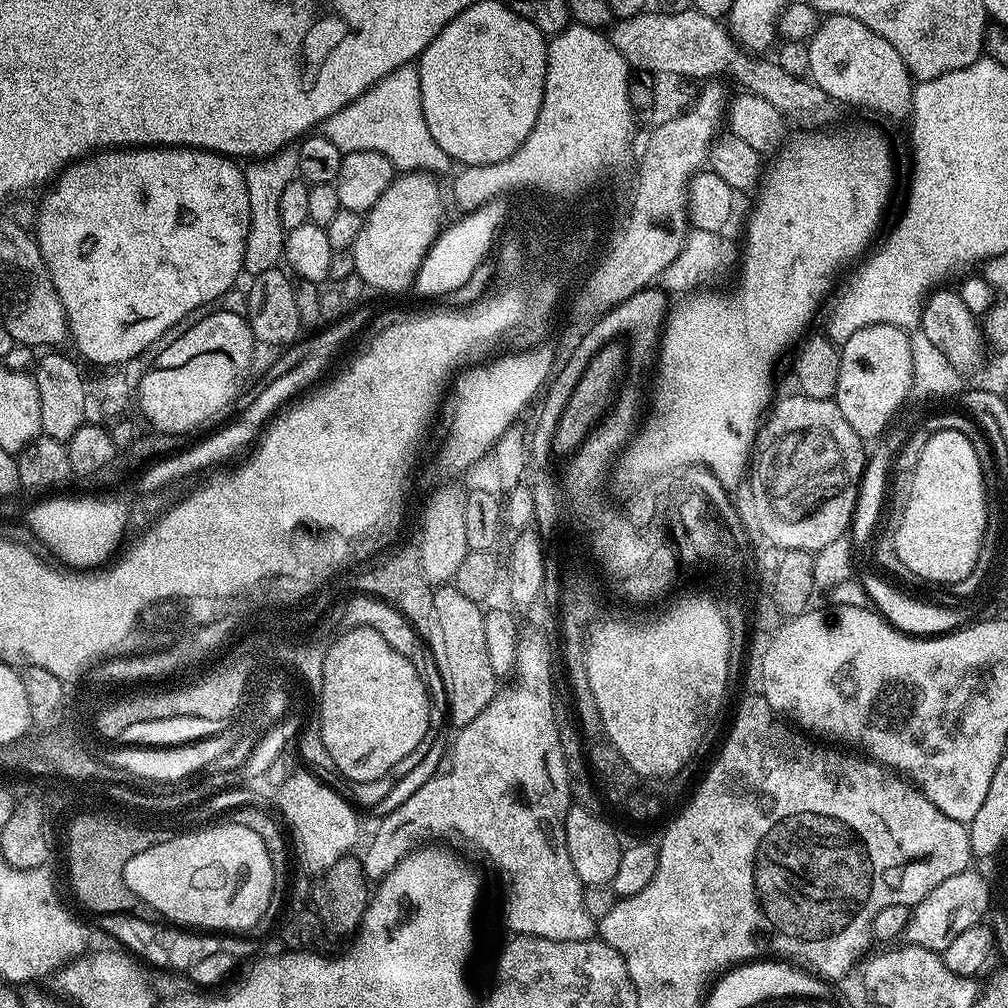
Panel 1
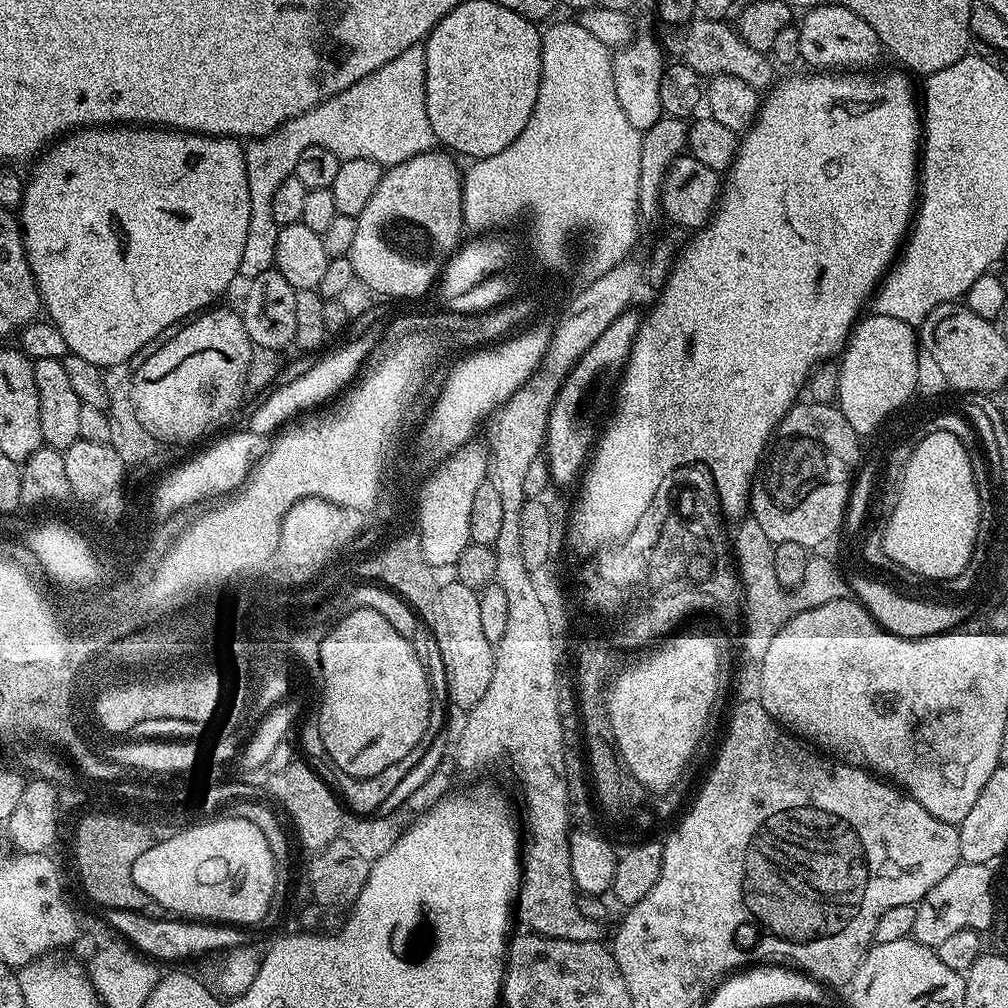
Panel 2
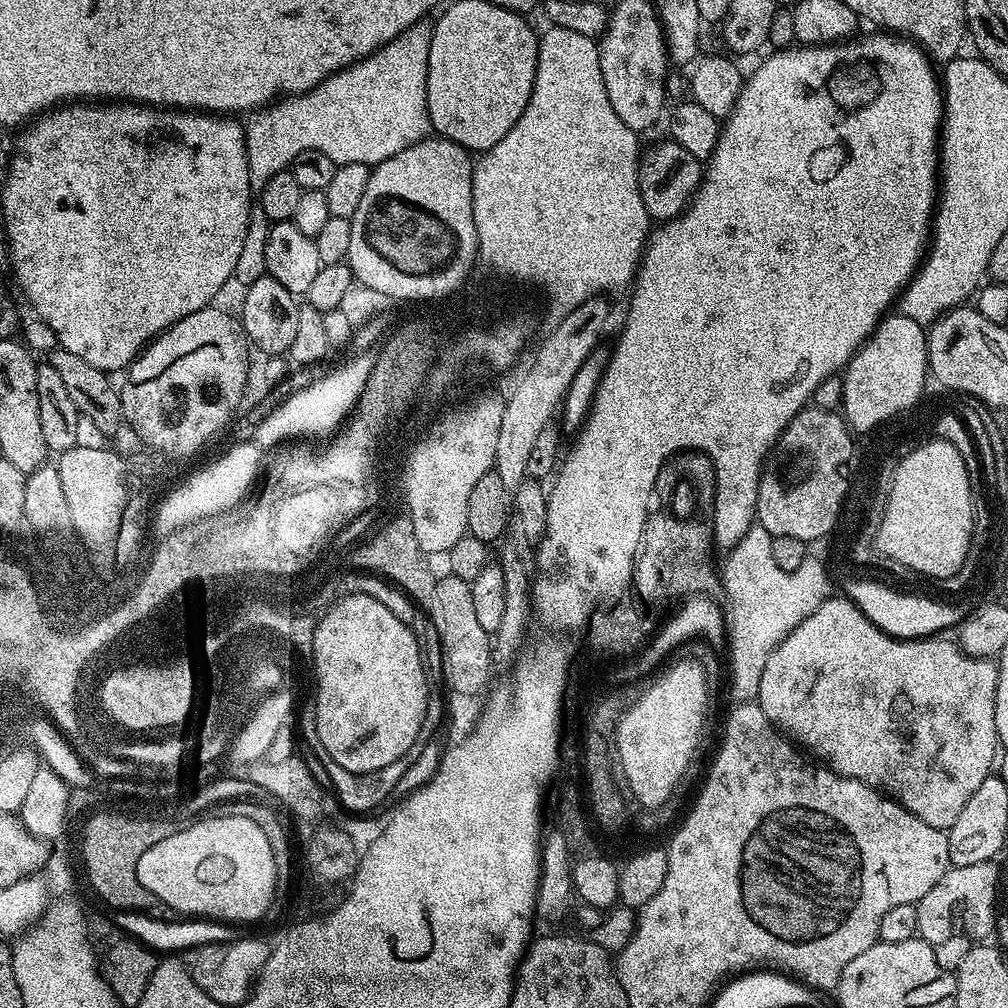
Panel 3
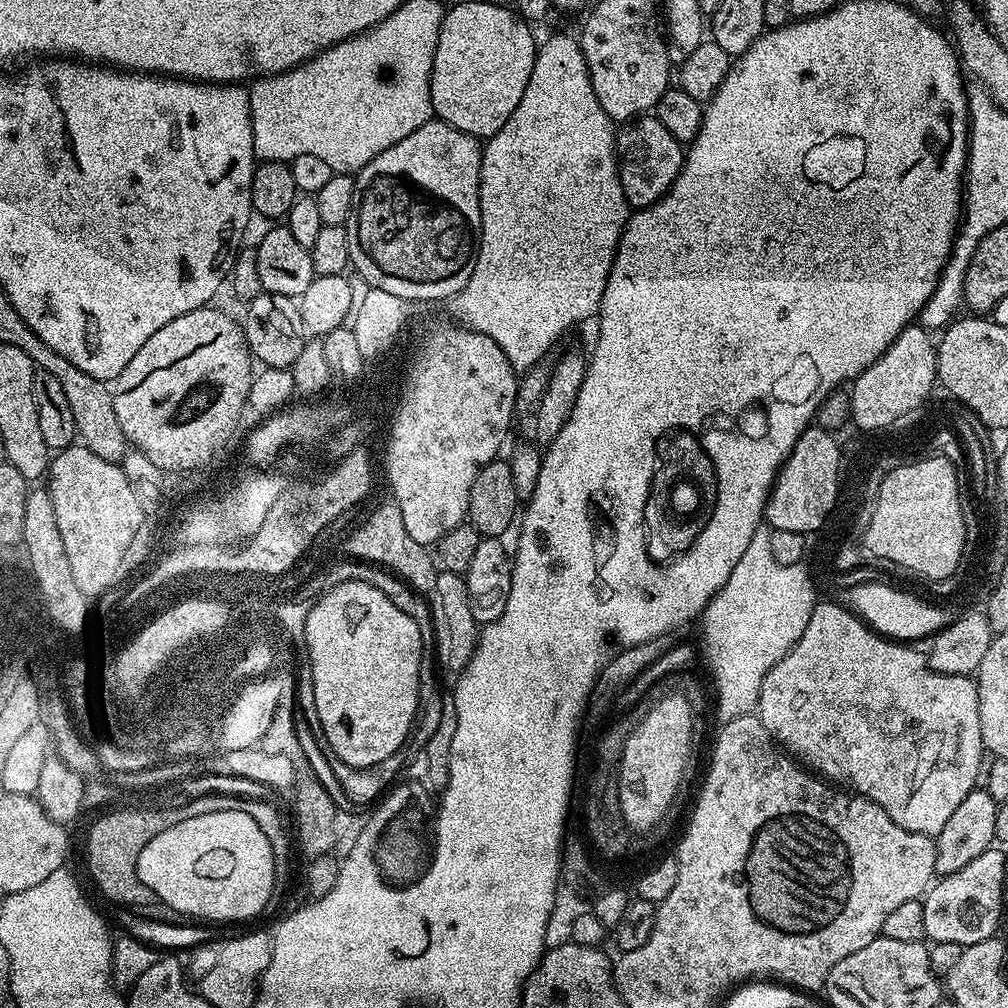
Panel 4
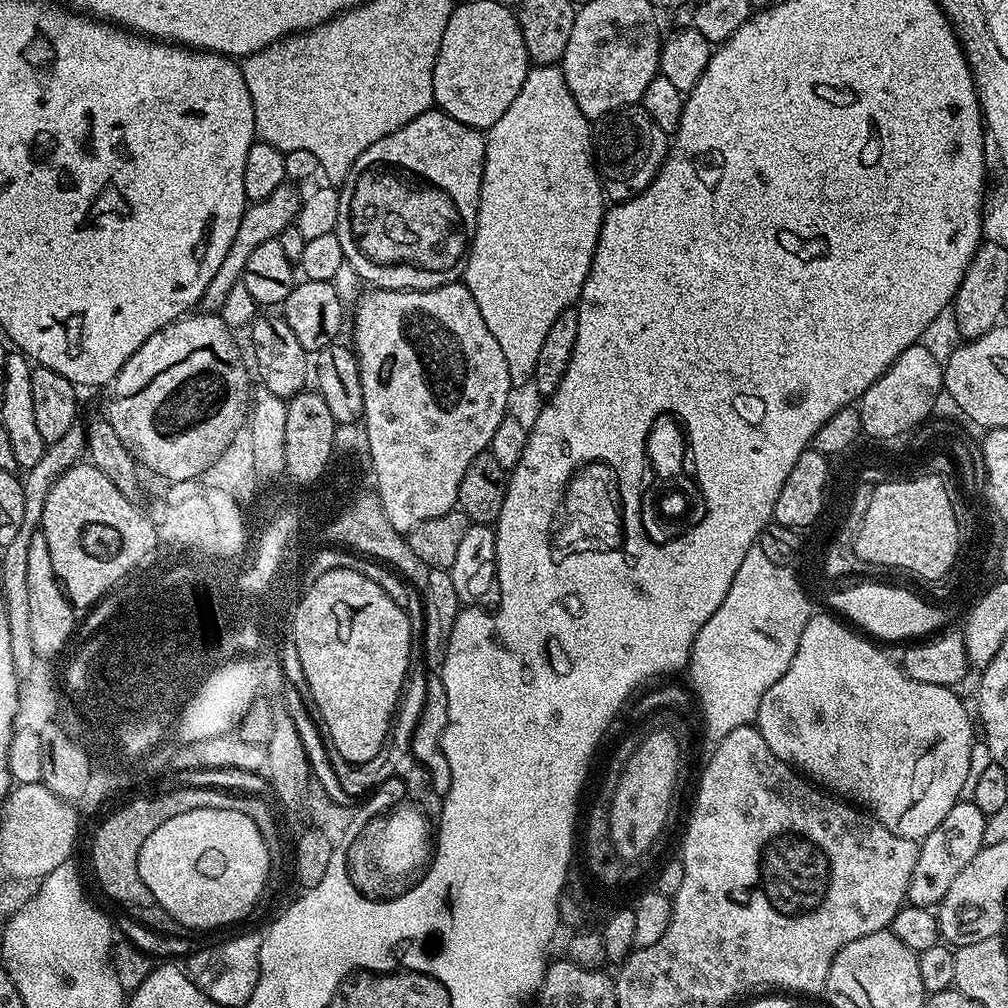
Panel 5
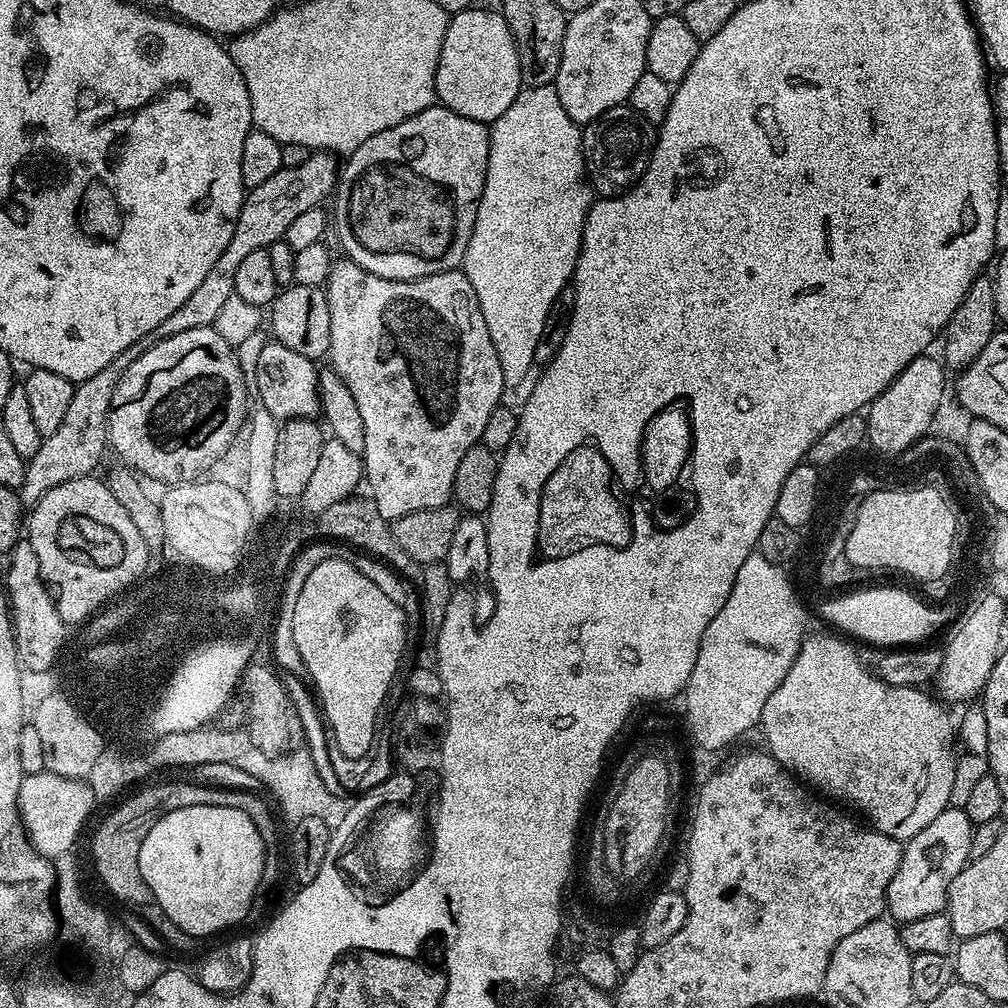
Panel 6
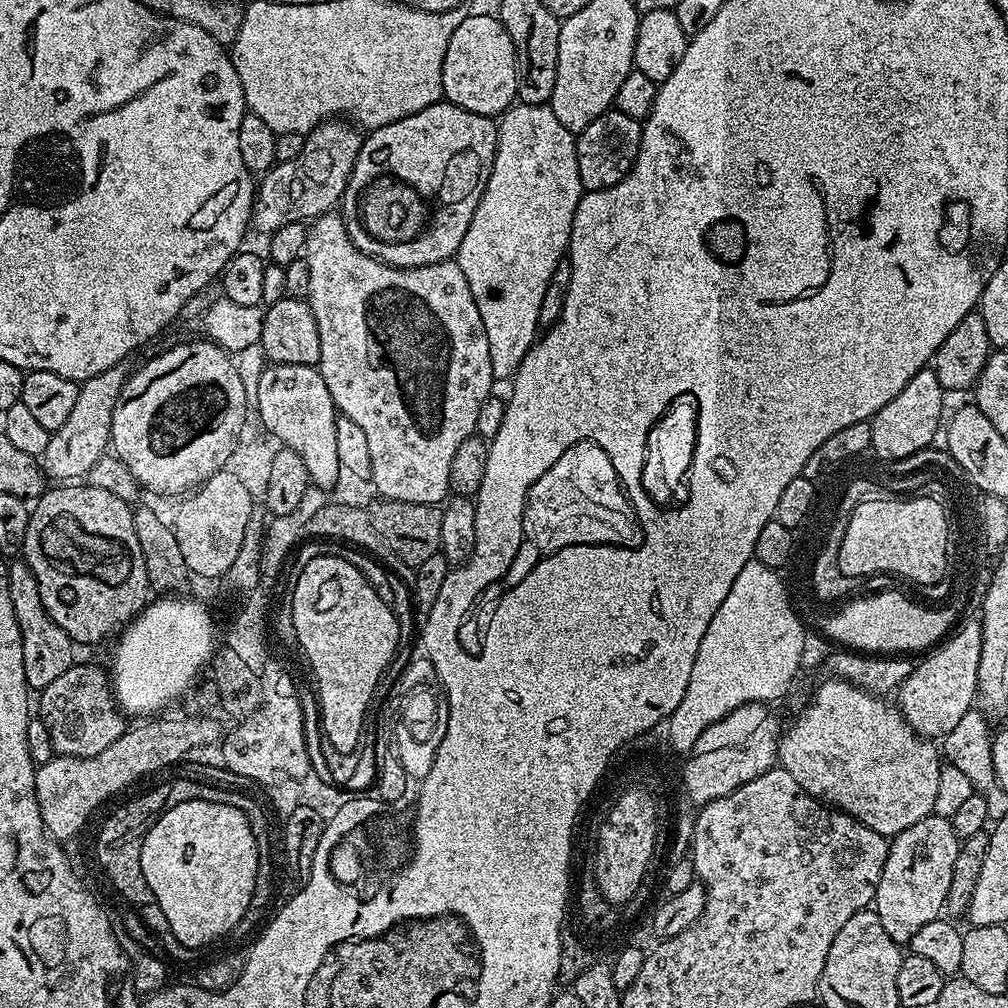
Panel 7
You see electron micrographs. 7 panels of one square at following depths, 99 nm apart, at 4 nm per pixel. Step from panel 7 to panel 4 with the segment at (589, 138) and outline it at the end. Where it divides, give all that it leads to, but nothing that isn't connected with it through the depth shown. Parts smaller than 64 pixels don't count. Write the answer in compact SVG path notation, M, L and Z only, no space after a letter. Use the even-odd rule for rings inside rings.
M645 114L627 121L616 134L616 169L629 209L648 208L671 192L672 184L684 165L685 155L680 141L666 130L666 126L662 126L655 115Z

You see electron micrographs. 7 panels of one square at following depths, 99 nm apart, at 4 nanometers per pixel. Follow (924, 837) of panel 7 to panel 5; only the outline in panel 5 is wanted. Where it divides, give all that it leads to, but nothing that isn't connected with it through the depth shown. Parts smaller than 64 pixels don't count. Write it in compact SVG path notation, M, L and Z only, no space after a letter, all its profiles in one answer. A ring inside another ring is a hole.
M961 802L952 807L946 818L942 818L942 826L919 841L920 853L918 862L914 862L914 874L910 874L907 903L923 908L939 905L946 890L950 890L950 885L954 883L954 878L958 878L959 872L966 867L966 862L970 862L970 858L974 858L974 854L978 854L978 850L984 847L985 819L976 804Z

